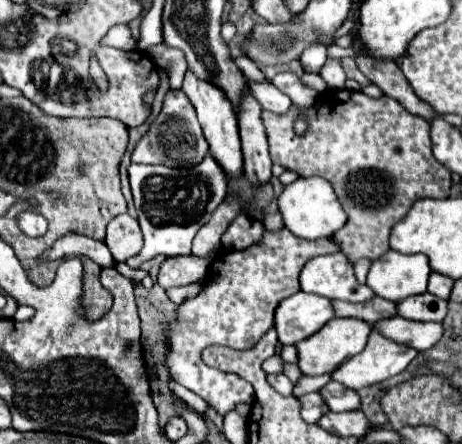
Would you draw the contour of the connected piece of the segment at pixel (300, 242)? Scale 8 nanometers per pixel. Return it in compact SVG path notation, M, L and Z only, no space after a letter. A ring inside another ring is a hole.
M287 227L279 231L263 231L261 243L247 249L223 249L209 267L207 281L201 293L187 299L177 307L175 321L167 325L165 343L167 359L165 365L171 379L187 387L195 395L203 397L219 415L233 411L237 405L251 405L255 399L253 385L239 375L221 373L203 363L201 351L209 345L225 345L231 349L251 349L261 335L273 325L277 305L289 295L301 291L299 273L305 263L317 255L327 255L339 251L337 243L329 237L315 241L301 239L293 235Z

